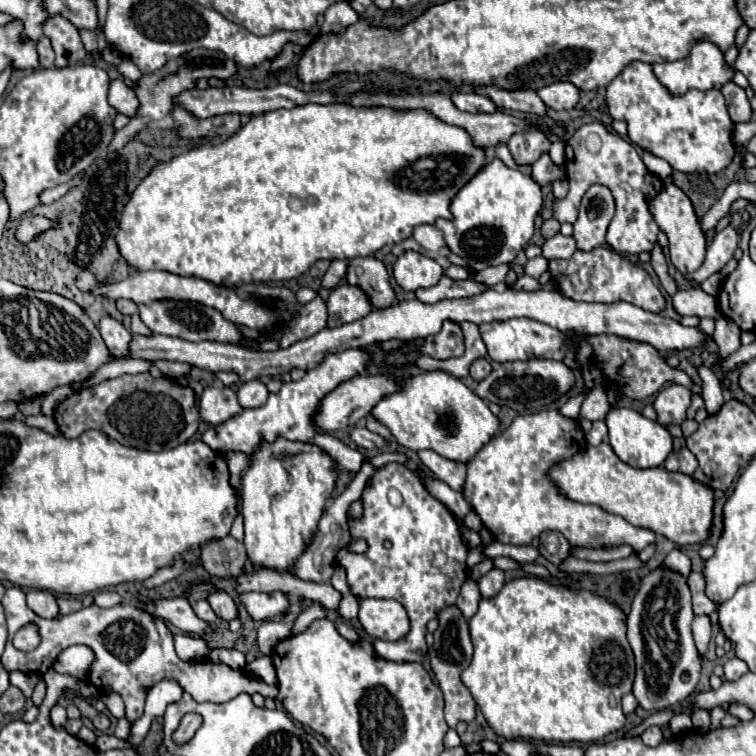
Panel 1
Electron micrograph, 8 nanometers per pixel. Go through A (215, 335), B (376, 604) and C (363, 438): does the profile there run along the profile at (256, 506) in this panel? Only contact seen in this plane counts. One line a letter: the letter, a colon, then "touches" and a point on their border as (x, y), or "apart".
A: apart
B: apart
C: apart

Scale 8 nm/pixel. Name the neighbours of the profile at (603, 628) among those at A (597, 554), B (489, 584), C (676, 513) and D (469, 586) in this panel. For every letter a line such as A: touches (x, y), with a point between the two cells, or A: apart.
A: apart
B: touches (496, 593)
C: apart
D: touches (476, 609)

